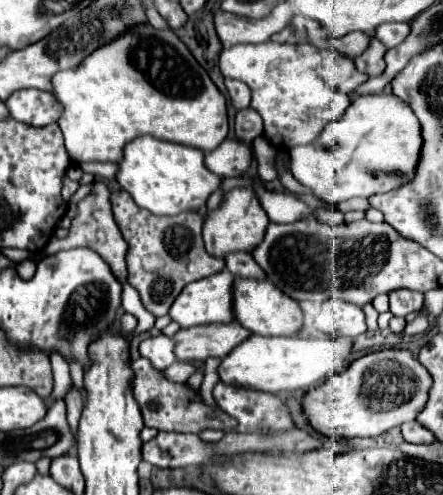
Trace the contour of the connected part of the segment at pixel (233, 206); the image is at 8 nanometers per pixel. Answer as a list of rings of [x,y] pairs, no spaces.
[[[251,177],[249,181],[251,181],[249,185],[237,187],[225,193],[221,205],[207,213],[205,223],[203,223],[203,241],[209,255],[225,257],[231,251],[253,251],[261,243],[265,229],[269,225],[269,217],[263,211],[257,191],[255,191],[255,187],[259,185],[259,177]]]

